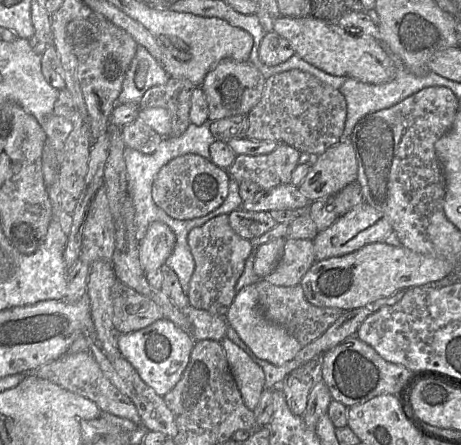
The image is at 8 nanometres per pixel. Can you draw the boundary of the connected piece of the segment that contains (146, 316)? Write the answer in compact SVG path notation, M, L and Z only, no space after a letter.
M119 280L112 286L112 301L113 322L121 334L143 329L164 317L154 301Z

